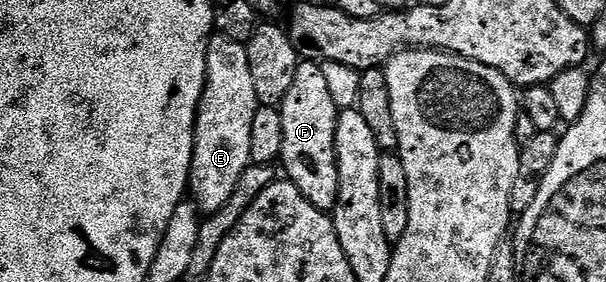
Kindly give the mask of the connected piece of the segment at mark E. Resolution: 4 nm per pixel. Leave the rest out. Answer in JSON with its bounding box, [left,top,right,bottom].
[188,34,260,216]

